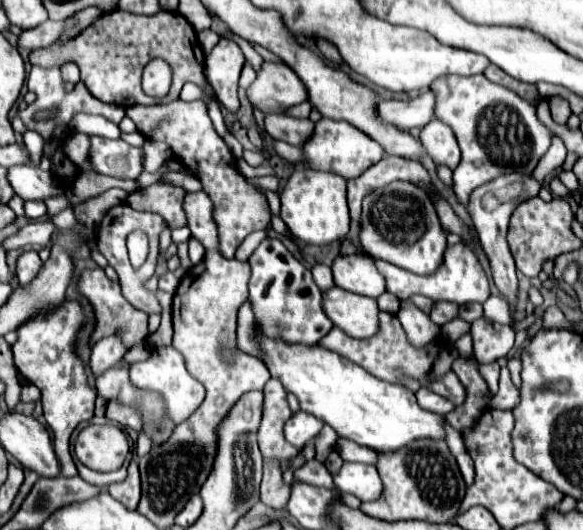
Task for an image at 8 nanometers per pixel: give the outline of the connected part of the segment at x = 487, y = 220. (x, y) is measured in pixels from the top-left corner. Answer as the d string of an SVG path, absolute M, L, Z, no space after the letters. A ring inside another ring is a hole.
M506 174L506 176L498 176L496 180L492 180L490 184L484 184L482 188L476 188L474 190L474 196L470 196L470 218L472 218L472 224L478 232L478 238L480 238L480 244L482 244L482 250L490 262L490 270L492 270L492 278L494 278L494 284L496 288L500 290L500 294L506 298L508 306L510 306L510 314L512 314L512 320L514 320L514 314L516 314L516 302L518 302L518 278L516 278L516 266L514 266L514 258L510 254L510 248L508 248L508 242L506 242L506 234L508 234L508 222L510 222L510 216L514 212L514 208L536 196L540 190L538 182L532 180L532 176L518 176L518 174Z

